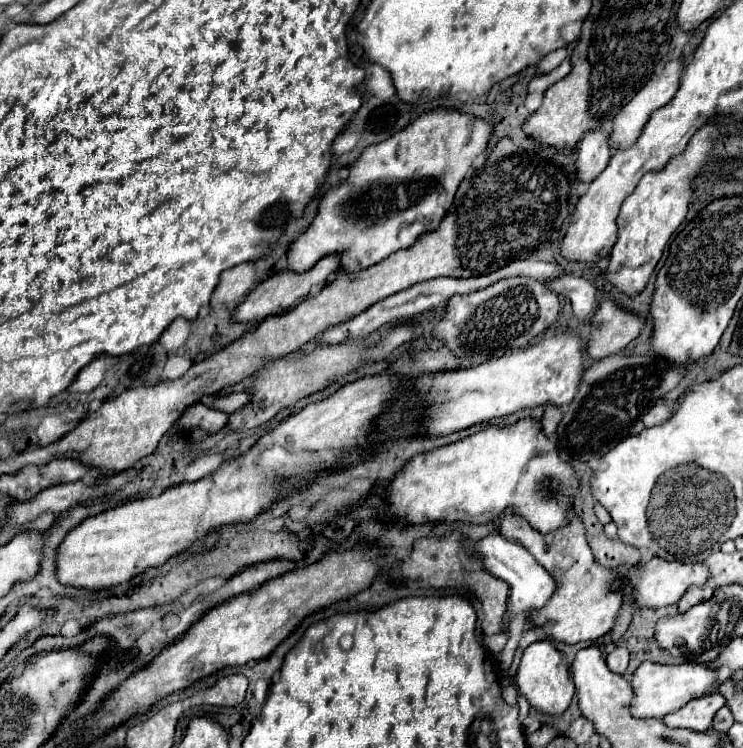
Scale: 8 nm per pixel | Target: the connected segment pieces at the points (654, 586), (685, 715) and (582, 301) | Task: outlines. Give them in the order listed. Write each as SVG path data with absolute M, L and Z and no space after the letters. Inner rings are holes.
M651 557L643 567L635 565L629 569L619 569L619 577L623 581L629 581L629 585L637 589L635 603L639 607L663 607L675 605L689 587L703 587L709 581L711 571L703 563L679 563L679 561L665 561L661 557Z
M711 693L707 697L699 697L695 701L689 701L685 707L681 707L675 713L669 713L663 721L671 727L683 727L693 731L707 731L711 727L713 715L725 705L721 693Z
M561 275L555 281L547 281L557 295L563 295L571 301L573 315L579 321L591 321L591 315L597 309L597 289L583 277L575 275Z

